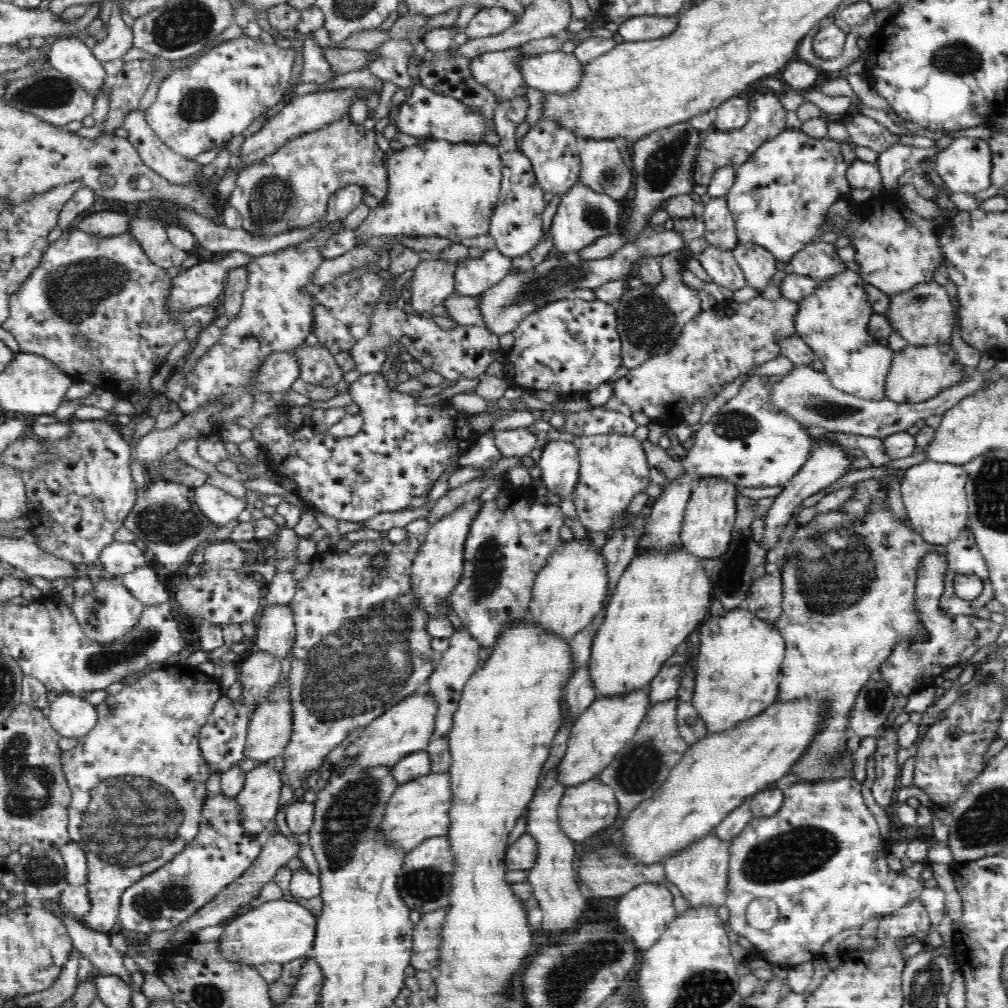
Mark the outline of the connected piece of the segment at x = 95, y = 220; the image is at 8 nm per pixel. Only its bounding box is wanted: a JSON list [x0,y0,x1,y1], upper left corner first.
[77,211,130,237]

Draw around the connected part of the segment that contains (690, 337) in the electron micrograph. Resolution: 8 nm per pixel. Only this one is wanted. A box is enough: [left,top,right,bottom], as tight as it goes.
[614,295,800,428]

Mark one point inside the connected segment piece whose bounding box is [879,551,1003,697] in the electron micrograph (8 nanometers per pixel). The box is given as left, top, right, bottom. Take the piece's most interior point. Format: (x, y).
(951, 640)

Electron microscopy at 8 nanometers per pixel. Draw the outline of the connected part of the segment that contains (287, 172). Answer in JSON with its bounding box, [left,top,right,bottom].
[227,114,388,236]

